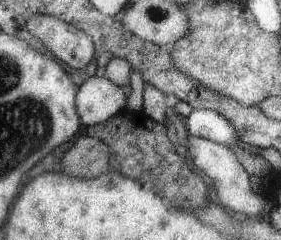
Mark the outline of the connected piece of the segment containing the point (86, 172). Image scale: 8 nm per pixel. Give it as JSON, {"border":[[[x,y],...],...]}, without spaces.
{"border":[[[89,135],[82,136],[65,154],[66,172],[78,178],[96,178],[111,169],[110,156],[111,151],[106,143]]]}

